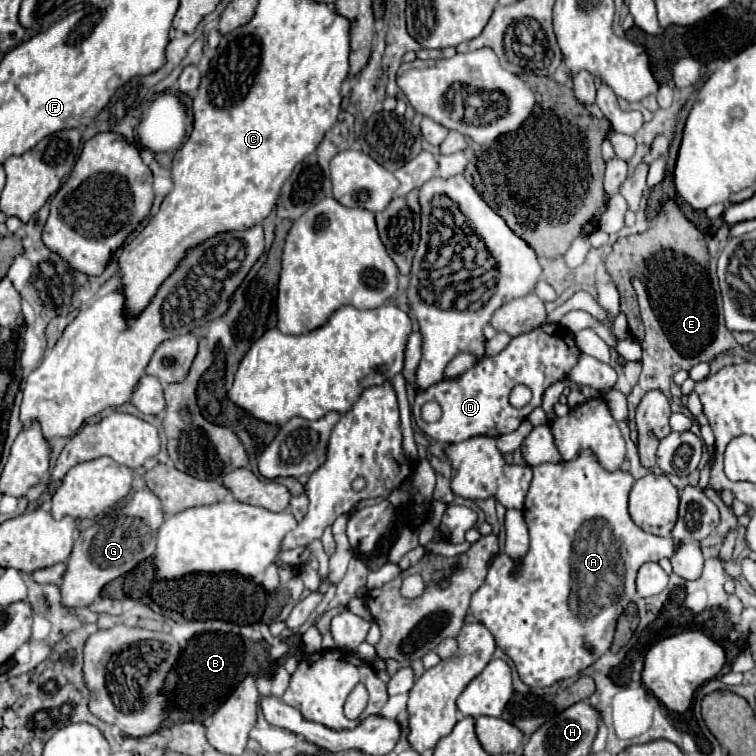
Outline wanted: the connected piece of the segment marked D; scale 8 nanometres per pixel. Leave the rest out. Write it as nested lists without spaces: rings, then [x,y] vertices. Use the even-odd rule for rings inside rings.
[[[545,323],[539,329],[513,337],[499,355],[483,357],[479,363],[475,363],[473,369],[469,369],[461,377],[439,381],[431,385],[429,391],[425,389],[423,393],[417,393],[413,403],[413,417],[423,433],[445,445],[465,441],[475,435],[499,437],[503,433],[511,433],[523,423],[523,419],[527,419],[527,415],[535,407],[541,405],[545,389],[557,381],[563,381],[577,361],[579,349],[573,335],[565,329],[561,331],[553,323]],[[517,383],[525,383],[533,391],[531,401],[521,409],[515,409],[509,403],[509,393]],[[427,401],[437,401],[443,409],[443,415],[437,423],[425,423],[421,419],[421,405]]]

